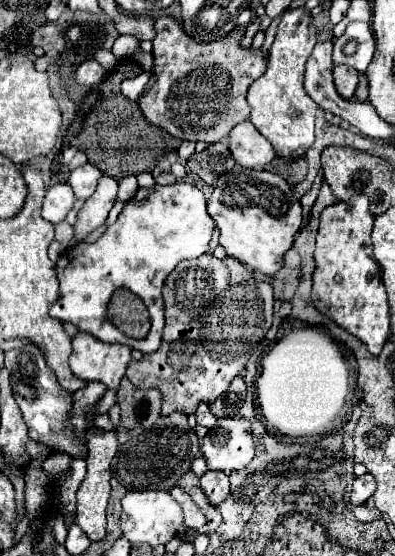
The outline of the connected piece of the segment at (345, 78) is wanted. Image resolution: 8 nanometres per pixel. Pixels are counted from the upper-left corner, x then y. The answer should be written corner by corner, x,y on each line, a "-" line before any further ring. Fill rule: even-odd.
337,65
333,69
333,79
335,79
335,87
337,87
339,95
345,99
353,99
357,83
359,83
359,71
353,67

